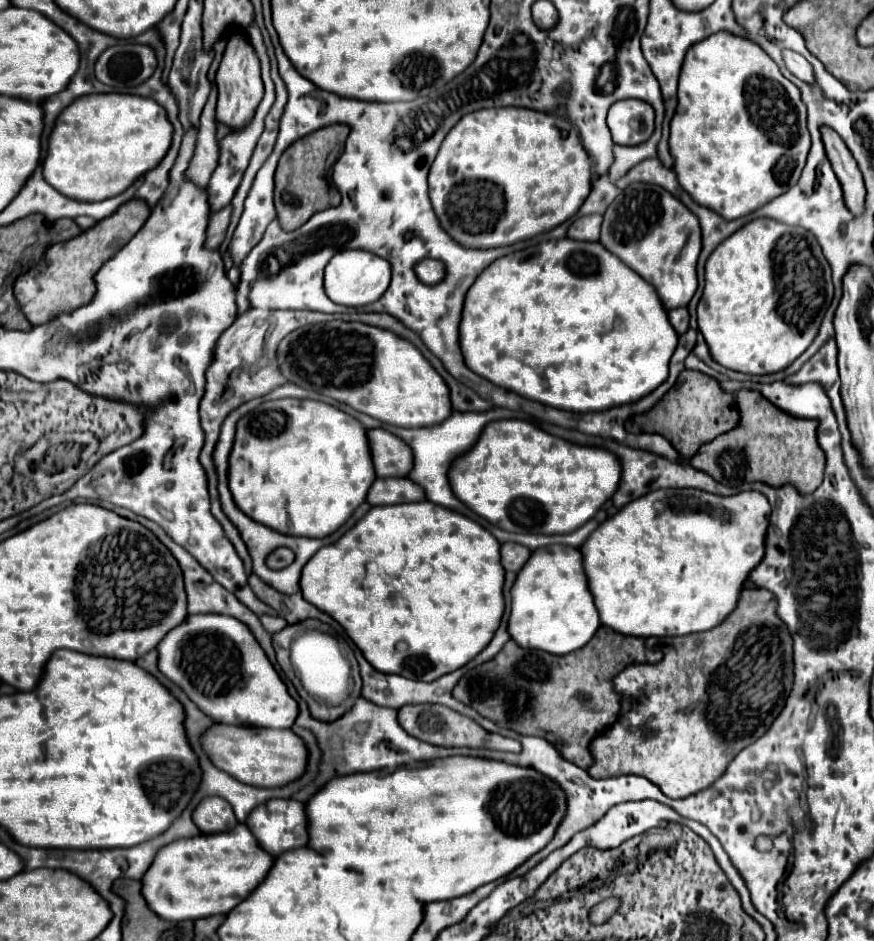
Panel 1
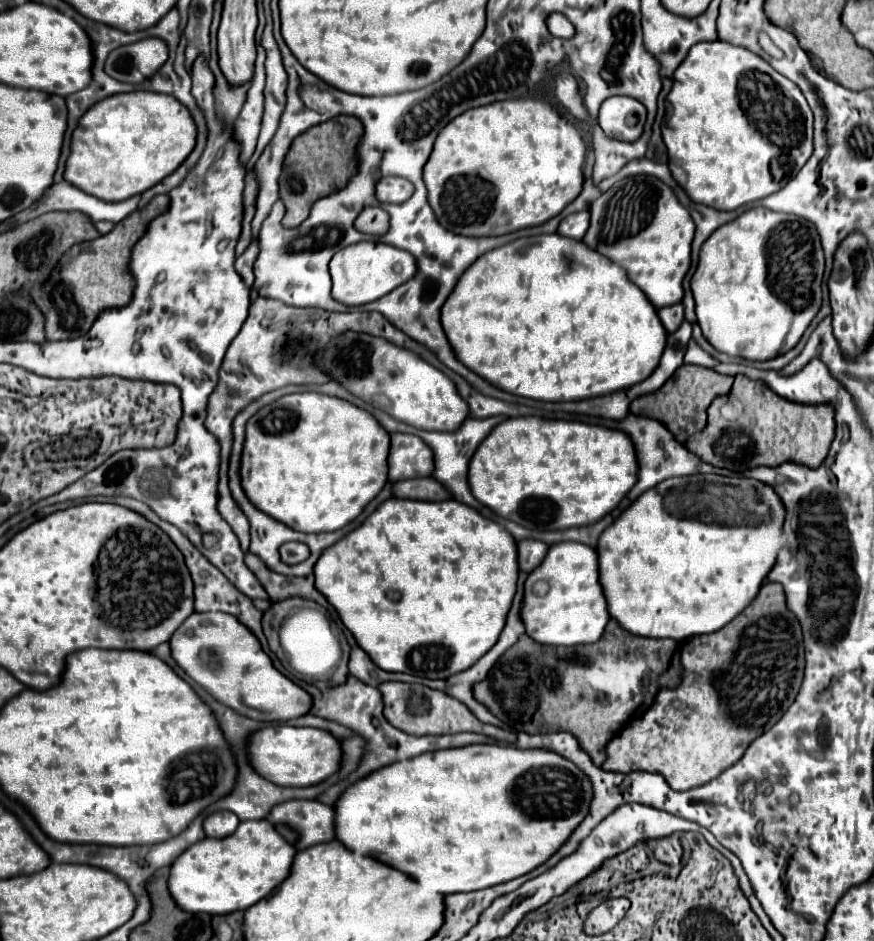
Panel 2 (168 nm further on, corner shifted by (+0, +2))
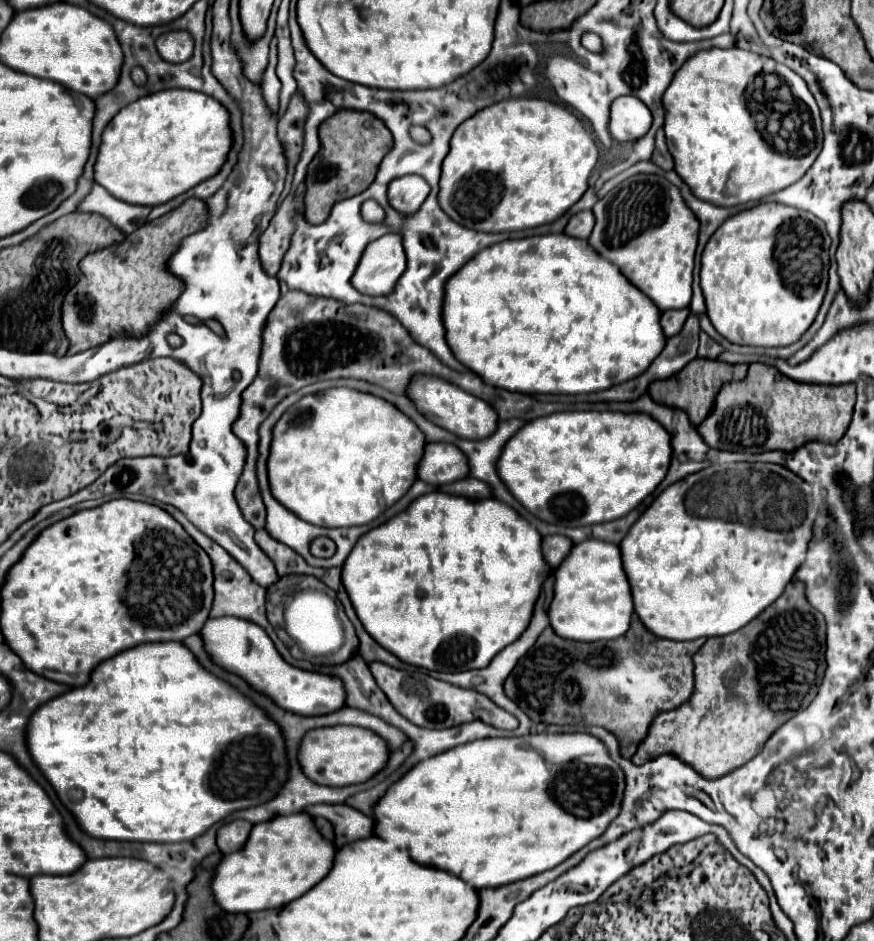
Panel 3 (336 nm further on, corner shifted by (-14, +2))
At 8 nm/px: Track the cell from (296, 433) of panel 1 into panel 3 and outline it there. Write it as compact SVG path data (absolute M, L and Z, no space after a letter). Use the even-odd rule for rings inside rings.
M332 387L326 389L322 393L314 393L314 395L306 395L302 397L296 405L292 405L276 423L274 427L274 439L272 439L272 453L268 457L268 479L272 485L272 493L276 493L276 499L282 505L288 505L292 509L292 513L296 513L298 517L304 517L304 521L312 521L312 525L324 525L324 527L352 527L352 525L366 525L370 521L374 521L384 509L392 507L400 497L404 497L408 493L408 489L412 487L412 483L418 479L418 463L422 461L424 455L424 445L426 445L426 437L424 433L416 427L416 423L412 419L408 419L398 407L394 407L392 403L370 395L370 393L362 393L350 387Z

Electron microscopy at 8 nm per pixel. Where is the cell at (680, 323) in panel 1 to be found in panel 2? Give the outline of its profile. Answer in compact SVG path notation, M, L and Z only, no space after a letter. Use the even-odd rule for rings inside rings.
M678 303L678 305L670 305L666 309L658 309L658 317L662 321L662 325L666 327L668 333L674 333L680 323L684 321L684 305Z

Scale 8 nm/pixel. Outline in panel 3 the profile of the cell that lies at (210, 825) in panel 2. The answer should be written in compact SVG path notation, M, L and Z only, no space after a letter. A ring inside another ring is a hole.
M232 821L228 825L222 825L218 829L218 849L228 855L228 853L236 853L244 847L248 835L250 835L252 823L248 821Z

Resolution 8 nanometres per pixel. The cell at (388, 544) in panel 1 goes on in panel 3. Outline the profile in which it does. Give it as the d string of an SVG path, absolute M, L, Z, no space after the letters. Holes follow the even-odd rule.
M426 493L418 497L406 511L398 513L384 525L368 531L360 541L356 543L356 549L348 555L348 561L344 563L342 569L342 583L350 595L350 601L356 609L358 619L362 621L364 629L370 633L372 639L376 639L384 649L394 653L398 659L410 665L418 665L424 669L432 671L468 671L468 669L482 669L486 667L496 653L500 653L504 647L514 643L524 629L528 627L532 613L534 613L534 603L540 595L542 583L546 581L550 573L550 565L546 565L546 559L542 557L542 535L534 525L530 525L520 513L516 513L510 505L498 501L498 499L486 499L486 501L468 501L468 497L462 495L452 495L452 493Z

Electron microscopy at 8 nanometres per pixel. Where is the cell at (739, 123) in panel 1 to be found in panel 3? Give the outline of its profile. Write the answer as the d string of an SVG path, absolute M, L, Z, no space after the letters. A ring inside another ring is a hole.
M740 47L732 49L708 49L692 55L674 75L664 97L664 133L668 151L674 157L674 171L690 187L690 191L708 203L720 207L734 207L748 201L758 201L766 195L772 195L788 185L796 183L812 165L820 153L822 145L822 125L818 105L808 91L804 79L800 79L786 65L752 53ZM752 93L752 103L776 103L776 129L766 129L768 139L756 129L756 121L750 119L748 95Z

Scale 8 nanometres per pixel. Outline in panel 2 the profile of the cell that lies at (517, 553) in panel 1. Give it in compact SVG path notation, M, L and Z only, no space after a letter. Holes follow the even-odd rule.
M522 539L518 541L518 567L520 571L530 573L534 567L538 567L548 551L548 545L534 539Z

